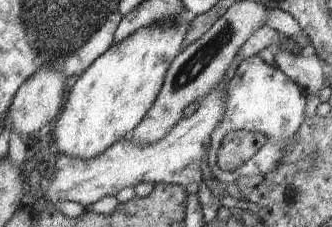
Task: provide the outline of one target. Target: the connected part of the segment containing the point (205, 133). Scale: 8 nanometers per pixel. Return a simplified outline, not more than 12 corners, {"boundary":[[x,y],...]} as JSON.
{"boundary":[[226,85],[166,138],[50,159],[41,201],[87,207],[140,183],[196,194]]}

